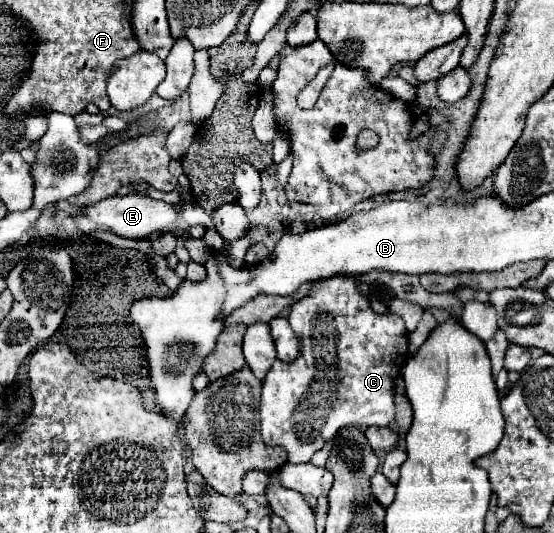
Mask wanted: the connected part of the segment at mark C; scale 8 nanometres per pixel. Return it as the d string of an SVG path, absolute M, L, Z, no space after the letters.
M334 276L334 278L328 278L328 280L322 280L314 286L312 294L298 300L292 310L290 310L290 326L294 330L294 334L298 336L300 340L300 354L294 362L282 362L282 360L276 360L272 364L272 368L268 370L266 378L264 378L264 386L262 386L262 402L260 402L260 424L262 424L262 440L266 446L282 446L286 452L288 452L288 460L294 462L294 464L300 464L300 462L310 462L312 454L322 450L324 444L336 436L336 432L344 426L390 426L394 422L394 378L398 376L400 368L406 364L406 358L408 358L408 330L406 330L406 324L402 320L402 316L396 316L396 314L376 314L368 300L360 294L358 286L356 286L356 280L350 278L350 276Z

